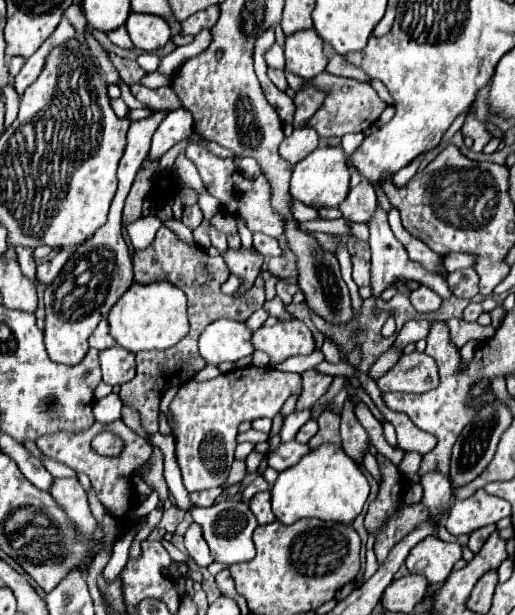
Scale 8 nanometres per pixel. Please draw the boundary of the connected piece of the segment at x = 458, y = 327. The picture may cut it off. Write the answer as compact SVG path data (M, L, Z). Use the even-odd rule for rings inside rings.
M447 319L445 325L449 327L449 339L451 343L461 349L467 341L473 341L473 339L491 339L495 335L495 329L489 325L489 327L481 327L479 323L469 323L469 321L463 321L463 319Z

